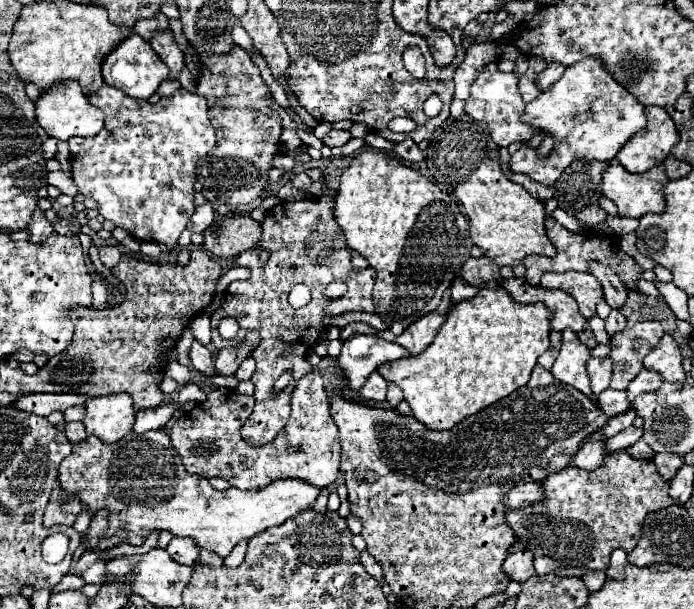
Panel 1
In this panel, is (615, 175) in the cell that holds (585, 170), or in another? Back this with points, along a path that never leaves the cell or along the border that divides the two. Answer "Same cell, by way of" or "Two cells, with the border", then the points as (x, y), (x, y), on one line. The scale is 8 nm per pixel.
Two cells, with the border (602, 194), (603, 173), (612, 165), (612, 162)

